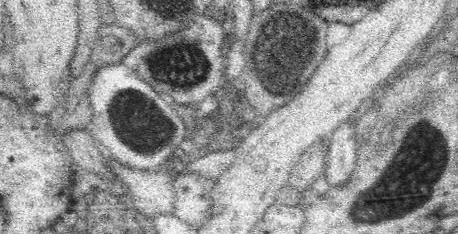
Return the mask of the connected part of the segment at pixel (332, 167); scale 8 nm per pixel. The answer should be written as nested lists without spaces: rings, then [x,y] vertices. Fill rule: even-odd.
[[[342,124],[330,144],[330,158],[326,168],[326,180],[330,186],[344,186],[356,168],[356,128]]]

